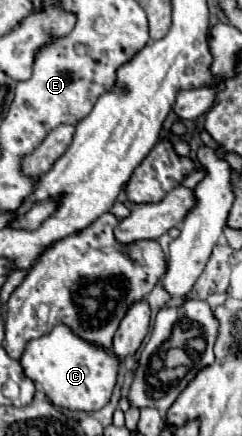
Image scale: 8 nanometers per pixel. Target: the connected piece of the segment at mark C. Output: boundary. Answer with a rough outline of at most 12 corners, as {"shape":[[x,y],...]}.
{"shape":[[67,326],[19,364],[55,406],[109,402],[119,366]]}

